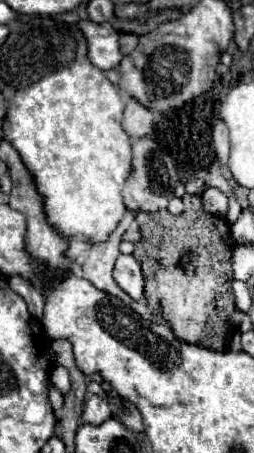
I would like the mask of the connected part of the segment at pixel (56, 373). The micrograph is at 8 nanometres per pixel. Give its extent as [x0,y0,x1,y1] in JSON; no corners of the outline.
[51,364,71,396]

